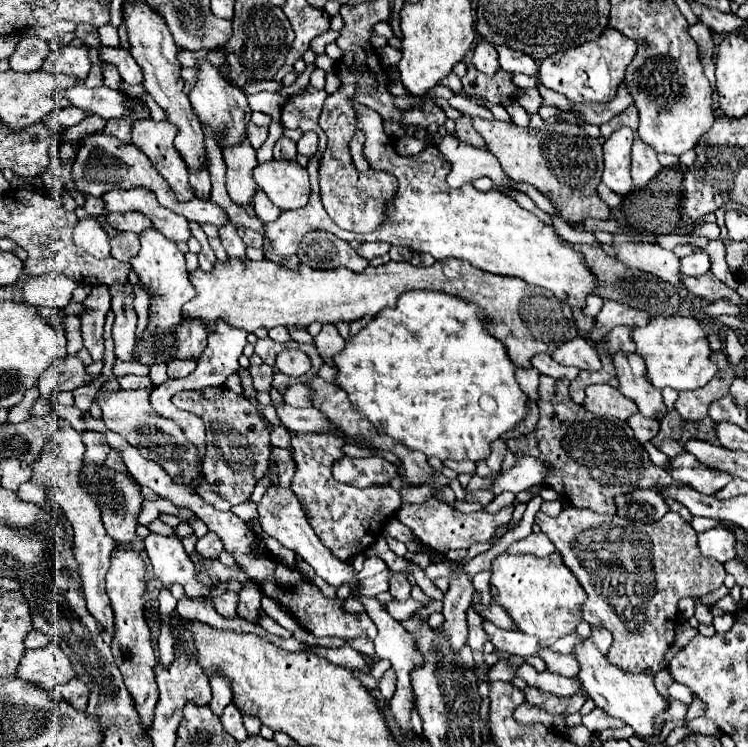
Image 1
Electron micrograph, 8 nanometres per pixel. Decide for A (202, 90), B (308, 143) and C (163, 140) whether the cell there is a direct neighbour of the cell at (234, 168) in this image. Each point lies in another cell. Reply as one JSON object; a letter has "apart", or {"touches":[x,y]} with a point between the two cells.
{"A":{"touches":[233,144]},"B":"apart","C":"apart"}

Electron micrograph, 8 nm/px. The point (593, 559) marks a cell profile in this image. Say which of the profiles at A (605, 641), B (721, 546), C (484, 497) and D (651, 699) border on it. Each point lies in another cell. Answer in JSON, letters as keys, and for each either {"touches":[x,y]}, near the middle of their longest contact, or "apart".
{"A":{"touches":[609,631]},"B":{"touches":[705,556]},"C":"apart","D":{"touches":[624,669]}}

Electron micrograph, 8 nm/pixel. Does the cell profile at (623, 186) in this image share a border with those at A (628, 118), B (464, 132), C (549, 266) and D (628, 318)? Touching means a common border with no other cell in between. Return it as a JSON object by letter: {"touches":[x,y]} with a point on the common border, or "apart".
{"A":{"touches":[621,128]},"B":"apart","C":"apart","D":"apart"}

